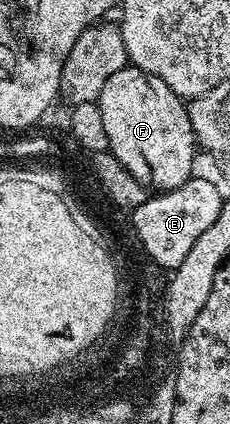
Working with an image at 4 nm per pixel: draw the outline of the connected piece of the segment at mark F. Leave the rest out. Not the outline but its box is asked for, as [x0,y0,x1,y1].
[97,67,197,193]

